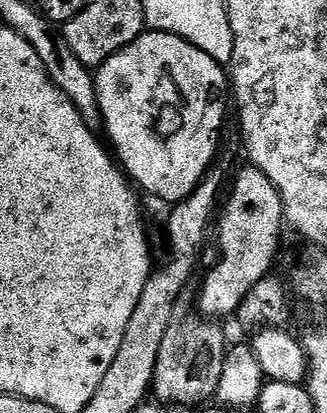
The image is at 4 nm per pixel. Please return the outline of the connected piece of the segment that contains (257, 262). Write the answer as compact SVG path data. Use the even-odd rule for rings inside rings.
M244 165L237 173L236 180L233 183L231 180L222 207L218 231L219 227L220 260L205 277L200 287L200 299L198 295L198 310L205 317L235 316L254 285L258 285L258 281L265 279L273 270L272 262L280 247L280 234L286 231L286 220L282 197L266 173L251 165Z

